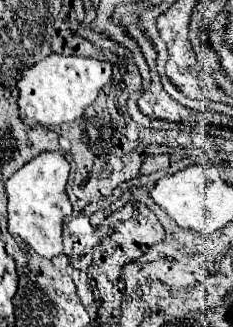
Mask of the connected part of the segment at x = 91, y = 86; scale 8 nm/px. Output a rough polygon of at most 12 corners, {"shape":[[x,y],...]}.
{"shape":[[50,53],[22,71],[20,117],[70,123],[112,81],[110,61]]}

